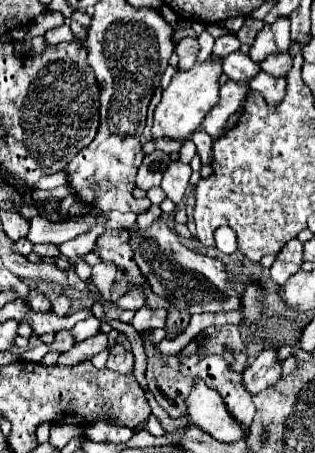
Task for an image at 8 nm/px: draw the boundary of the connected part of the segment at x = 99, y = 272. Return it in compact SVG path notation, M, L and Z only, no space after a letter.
M97 263L93 267L91 281L97 285L97 289L101 291L105 301L109 301L109 297L111 297L111 285L115 283L115 273L117 273L115 263Z

